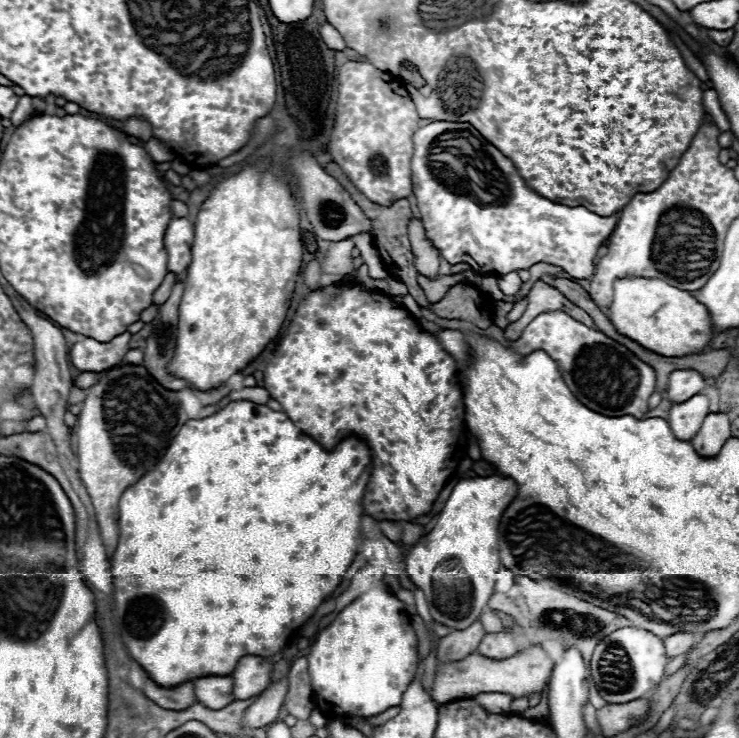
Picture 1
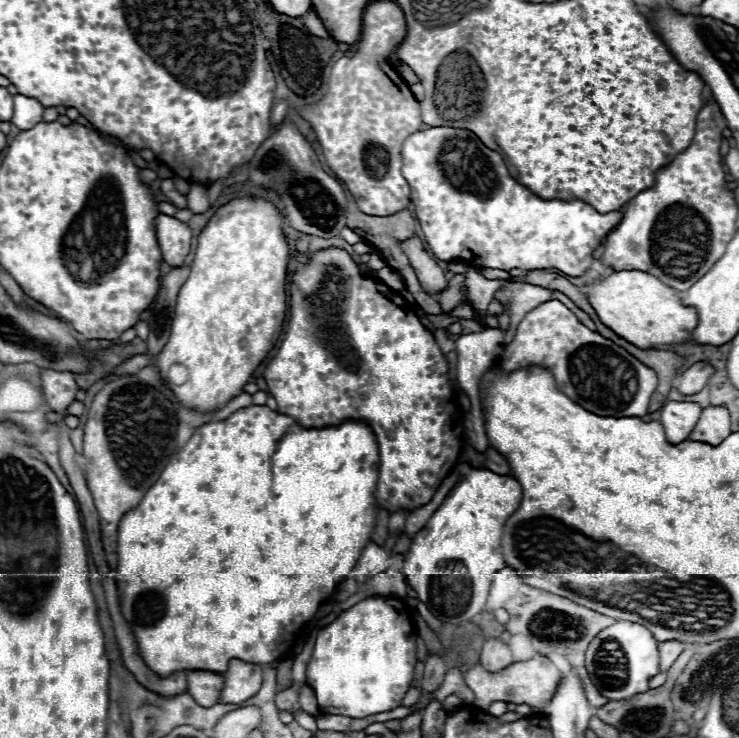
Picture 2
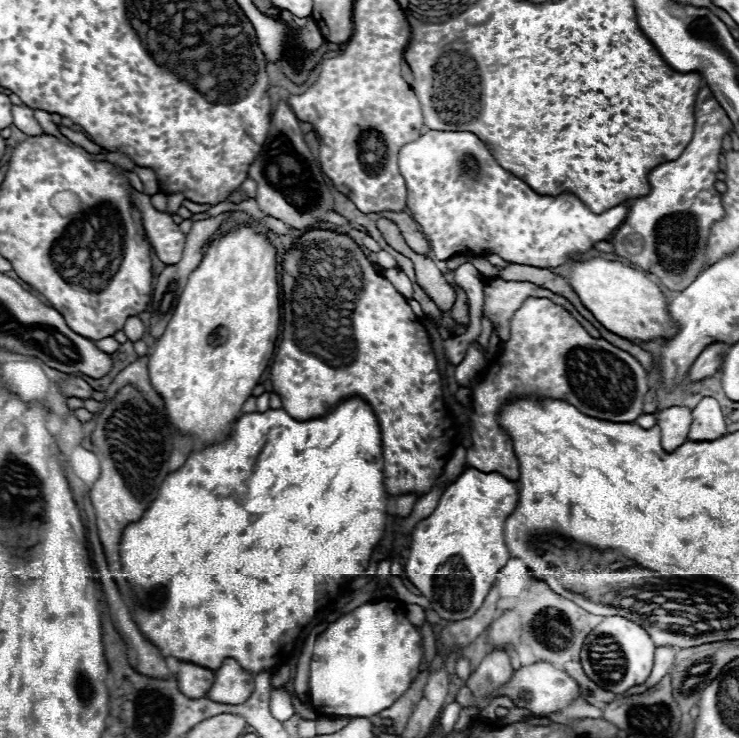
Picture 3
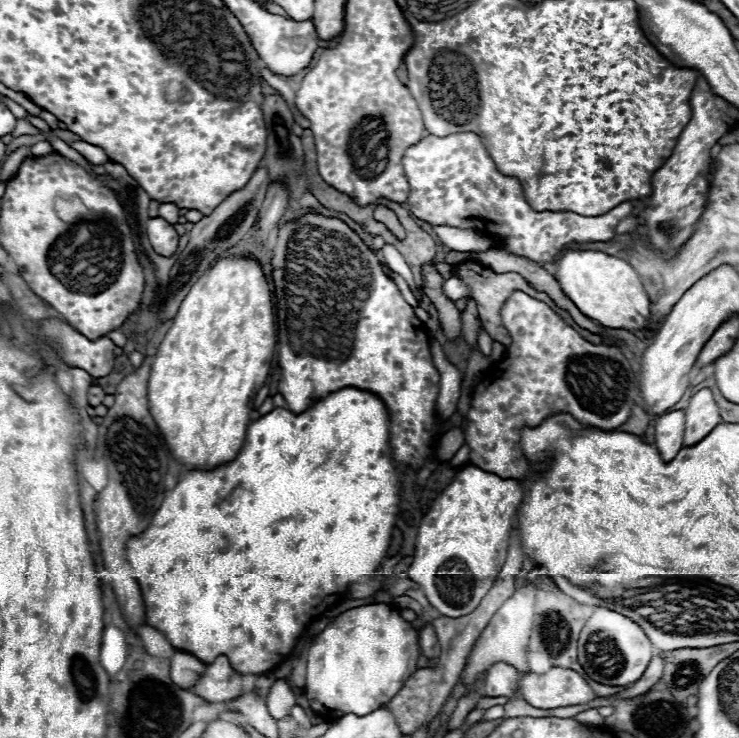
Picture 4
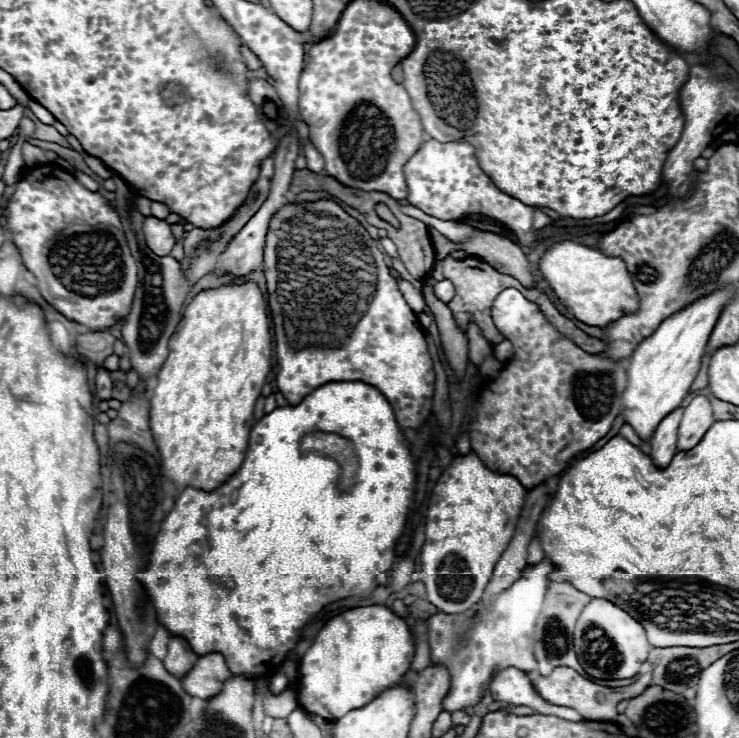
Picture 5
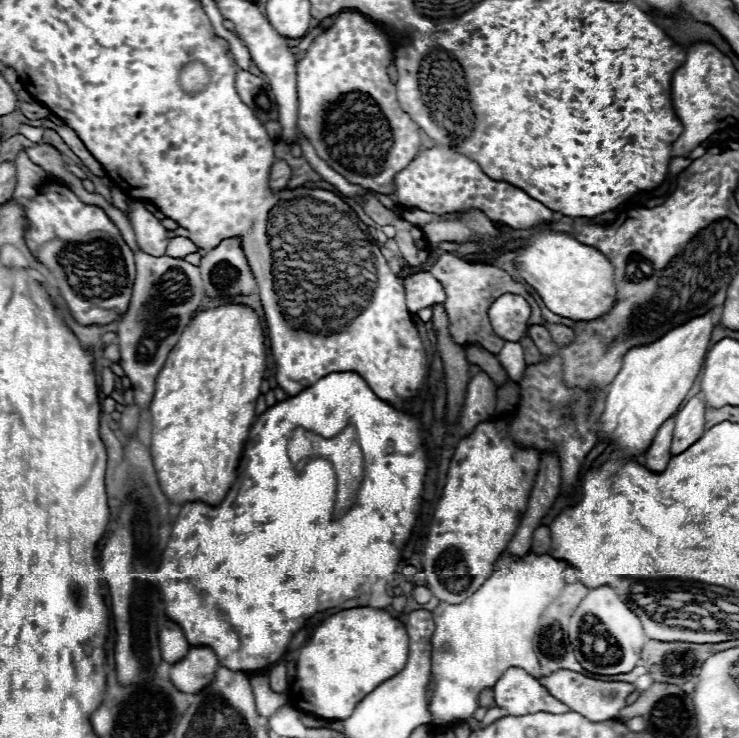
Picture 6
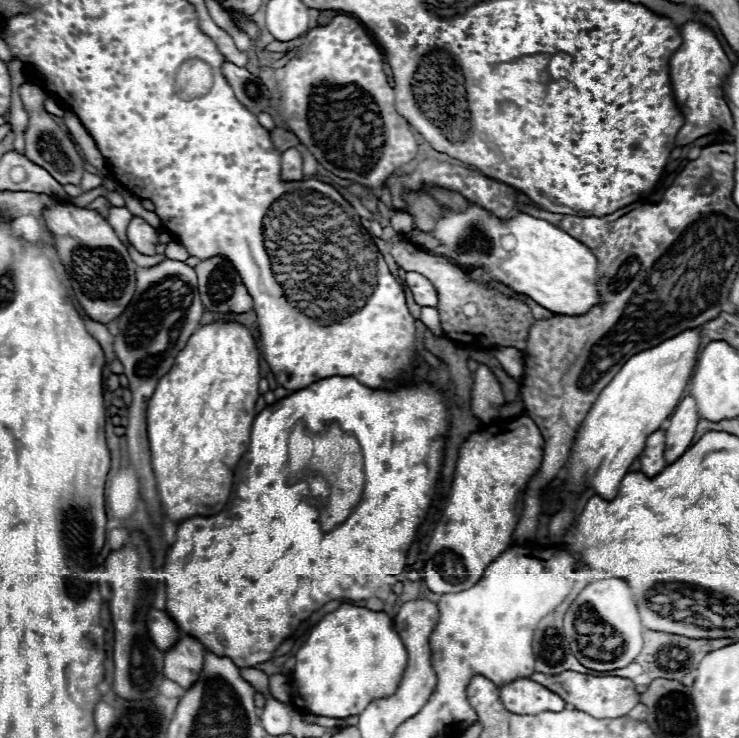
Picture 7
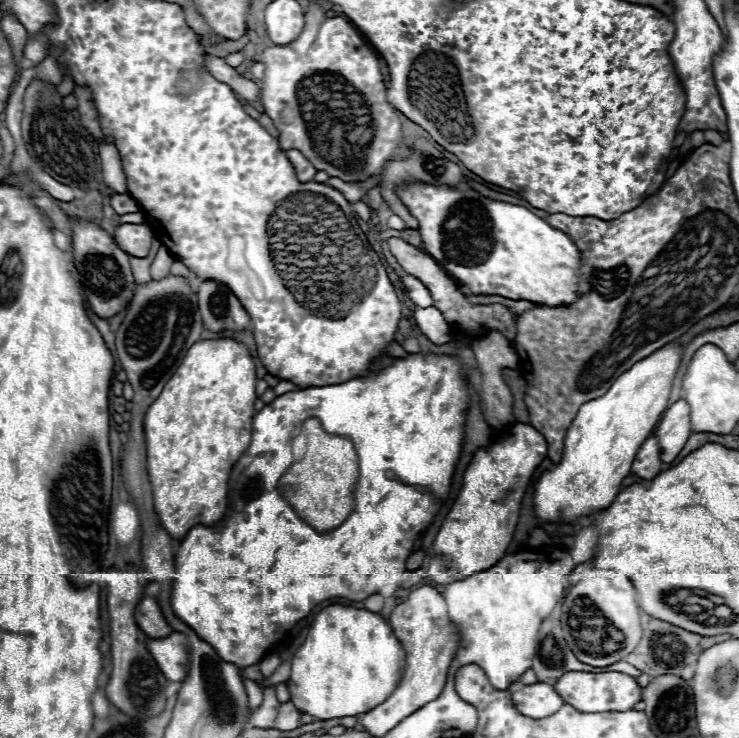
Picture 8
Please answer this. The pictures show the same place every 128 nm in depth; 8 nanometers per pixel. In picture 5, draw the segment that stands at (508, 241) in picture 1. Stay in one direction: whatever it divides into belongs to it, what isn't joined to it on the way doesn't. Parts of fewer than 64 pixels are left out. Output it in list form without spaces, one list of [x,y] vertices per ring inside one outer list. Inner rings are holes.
[[[430,138],[424,142],[418,152],[404,166],[404,178],[408,186],[408,204],[420,208],[422,212],[436,216],[440,220],[460,220],[468,214],[484,214],[496,222],[508,226],[522,246],[534,248],[536,232],[532,232],[532,206],[522,204],[520,200],[504,194],[494,186],[494,182],[482,172],[474,148],[464,142],[438,142]]]

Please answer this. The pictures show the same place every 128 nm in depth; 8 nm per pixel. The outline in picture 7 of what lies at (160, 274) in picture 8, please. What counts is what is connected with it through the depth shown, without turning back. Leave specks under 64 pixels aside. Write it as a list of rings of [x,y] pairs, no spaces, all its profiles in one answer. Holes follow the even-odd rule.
[[[130,246],[130,256],[132,256],[132,260],[134,260],[138,266],[142,266],[142,268],[146,268],[146,266],[156,266],[158,262],[162,262],[162,256],[160,256],[160,258],[148,258],[148,256],[142,256],[140,252],[136,252],[132,246]]]

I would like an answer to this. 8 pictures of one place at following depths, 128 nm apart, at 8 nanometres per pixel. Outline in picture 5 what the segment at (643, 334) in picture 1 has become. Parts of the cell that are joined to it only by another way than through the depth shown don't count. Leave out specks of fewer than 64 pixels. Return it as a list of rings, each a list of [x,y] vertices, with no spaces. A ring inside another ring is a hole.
[[[564,240],[564,242],[556,242],[552,244],[542,258],[538,260],[538,274],[548,282],[550,290],[554,292],[556,300],[580,322],[590,324],[590,326],[608,326],[608,322],[614,322],[618,318],[622,318],[626,312],[634,312],[638,310],[638,294],[632,286],[630,274],[626,270],[626,264],[620,258],[612,258],[602,254],[600,250],[576,244],[572,240]]]

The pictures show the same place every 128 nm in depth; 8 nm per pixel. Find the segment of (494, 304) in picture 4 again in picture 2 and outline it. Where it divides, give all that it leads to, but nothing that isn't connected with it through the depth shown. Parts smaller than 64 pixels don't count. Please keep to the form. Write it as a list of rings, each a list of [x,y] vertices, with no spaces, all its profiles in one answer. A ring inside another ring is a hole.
[[[508,282],[506,288],[494,292],[494,300],[498,300],[504,308],[508,308],[508,314],[510,314],[510,328],[504,332],[504,342],[506,344],[512,342],[512,338],[516,334],[516,326],[526,316],[526,312],[530,312],[532,308],[536,308],[538,304],[542,304],[546,300],[560,300],[562,304],[566,304],[578,316],[578,320],[584,326],[588,326],[590,330],[596,330],[590,316],[584,314],[568,296],[564,296],[558,290],[548,290],[548,288],[542,288],[542,286],[532,286],[532,284],[522,284],[522,282]]]

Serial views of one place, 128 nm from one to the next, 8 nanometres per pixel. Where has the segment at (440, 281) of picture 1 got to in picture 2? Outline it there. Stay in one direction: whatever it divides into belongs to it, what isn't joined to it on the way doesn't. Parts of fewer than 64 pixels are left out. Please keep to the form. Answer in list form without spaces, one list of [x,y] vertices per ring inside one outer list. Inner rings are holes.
[[[456,274],[448,282],[448,288],[438,294],[438,302],[440,302],[440,306],[442,306],[444,312],[454,310],[460,302],[466,300],[466,296],[464,296],[464,284],[462,282],[464,282],[464,274]]]

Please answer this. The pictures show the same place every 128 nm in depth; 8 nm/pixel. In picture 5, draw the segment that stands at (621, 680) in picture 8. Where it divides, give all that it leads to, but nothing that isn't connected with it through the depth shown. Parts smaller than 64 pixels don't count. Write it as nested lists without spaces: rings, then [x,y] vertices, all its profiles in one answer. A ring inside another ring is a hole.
[[[558,666],[552,670],[552,674],[548,676],[534,676],[532,678],[532,684],[536,688],[536,692],[550,704],[556,704],[556,706],[568,706],[568,708],[574,708],[576,712],[580,712],[586,720],[608,720],[608,722],[614,722],[616,720],[616,704],[620,700],[626,700],[626,698],[634,698],[634,694],[642,694],[642,690],[646,690],[646,686],[650,686],[650,680],[652,680],[652,674],[650,672],[644,672],[640,674],[640,678],[630,684],[630,686],[620,686],[620,688],[608,688],[608,686],[598,686],[594,682],[590,682],[588,678],[580,676],[576,670],[568,668],[568,666]]]

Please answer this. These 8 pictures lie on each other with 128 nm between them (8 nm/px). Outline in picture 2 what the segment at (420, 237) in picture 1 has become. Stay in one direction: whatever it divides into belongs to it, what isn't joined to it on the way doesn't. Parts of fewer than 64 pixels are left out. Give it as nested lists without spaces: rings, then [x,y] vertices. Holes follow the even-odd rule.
[[[414,236],[414,238],[406,240],[406,242],[400,242],[400,248],[408,256],[408,260],[410,260],[410,264],[414,268],[414,272],[416,272],[416,278],[418,278],[420,286],[426,292],[438,294],[438,292],[446,290],[448,280],[444,276],[444,270],[424,250],[424,244],[422,244],[422,240],[418,236]]]

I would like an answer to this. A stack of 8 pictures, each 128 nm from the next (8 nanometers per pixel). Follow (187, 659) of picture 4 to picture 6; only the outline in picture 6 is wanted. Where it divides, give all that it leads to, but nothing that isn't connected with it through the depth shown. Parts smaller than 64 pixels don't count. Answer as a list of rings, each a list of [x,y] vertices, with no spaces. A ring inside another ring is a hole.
[[[168,622],[166,626],[160,628],[158,632],[158,642],[162,646],[162,658],[168,664],[174,664],[178,660],[182,660],[186,656],[186,650],[190,648],[184,632],[180,630],[180,626]]]

